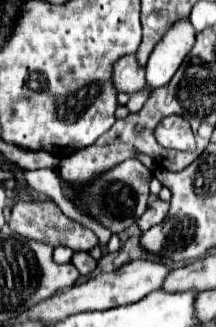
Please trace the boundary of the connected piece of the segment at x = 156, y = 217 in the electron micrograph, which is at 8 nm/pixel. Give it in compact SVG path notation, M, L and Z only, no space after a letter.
M154 199L154 201L148 205L146 213L138 219L138 227L140 227L140 231L148 231L152 225L162 223L164 217L168 215L168 209L170 209L170 205L168 205L166 201L162 201L162 199Z

